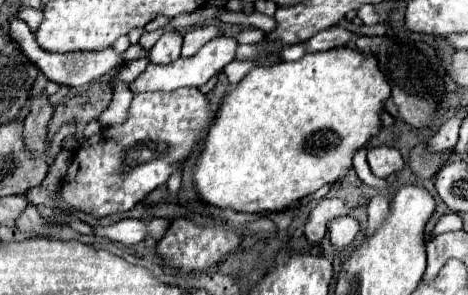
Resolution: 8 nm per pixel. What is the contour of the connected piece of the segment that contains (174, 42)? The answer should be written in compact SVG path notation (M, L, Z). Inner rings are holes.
M167 30L163 36L157 40L157 44L151 48L149 58L153 64L169 64L175 62L181 56L181 42L183 34L177 30Z

